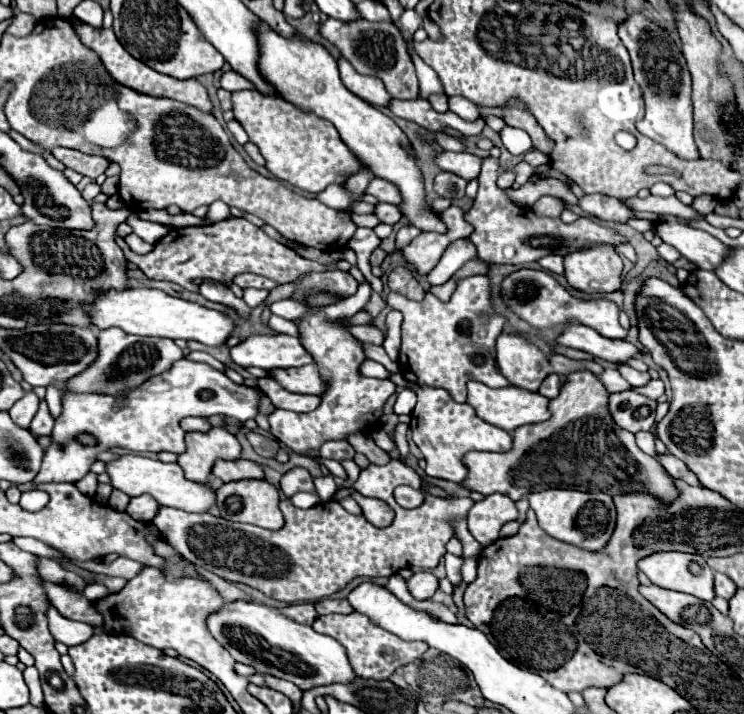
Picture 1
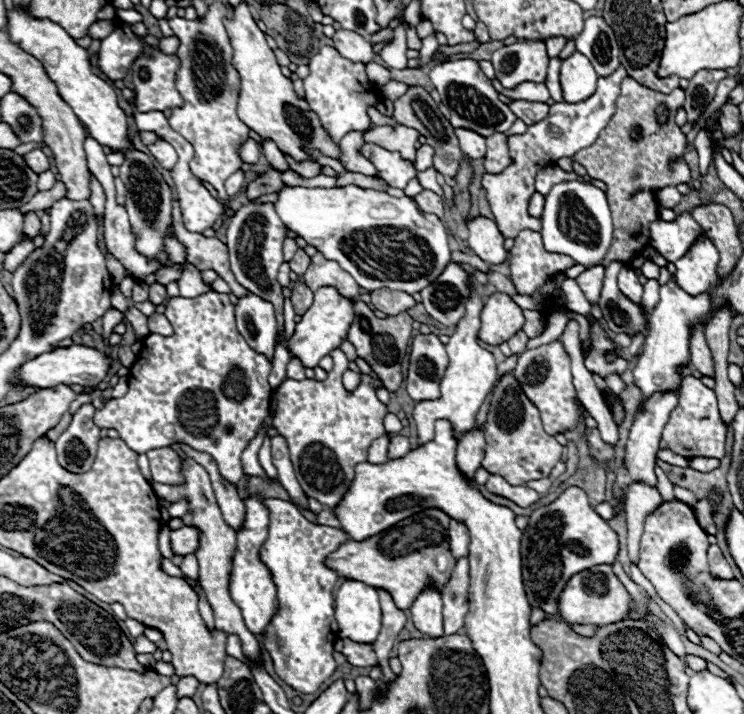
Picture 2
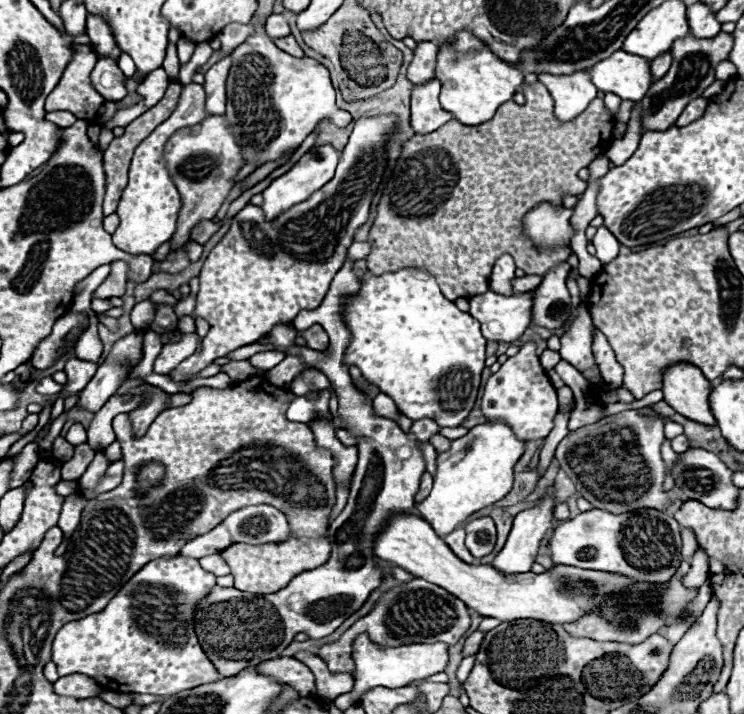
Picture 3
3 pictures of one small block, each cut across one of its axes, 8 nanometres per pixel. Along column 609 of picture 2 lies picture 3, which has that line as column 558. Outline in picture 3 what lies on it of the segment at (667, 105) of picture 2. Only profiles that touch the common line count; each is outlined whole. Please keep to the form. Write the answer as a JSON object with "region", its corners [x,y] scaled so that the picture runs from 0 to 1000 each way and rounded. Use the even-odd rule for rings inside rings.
{"region":[[[726,115],[707,120],[704,129],[707,146],[677,143],[664,165],[645,176],[621,176],[605,168],[581,188],[556,188],[540,199],[527,249],[516,258],[505,283],[492,336],[497,342],[492,375],[500,384],[530,381],[548,373],[570,375],[589,392],[594,412],[602,420],[613,420],[653,409],[656,384],[672,356],[685,356],[696,375],[720,387],[734,387],[742,373],[763,361],[763,345],[745,353],[720,350],[699,328],[699,311],[712,291],[731,280],[753,286],[761,272],[785,269],[788,255],[774,244],[804,221],[804,216],[812,216],[812,207],[823,199],[825,165],[815,157],[812,140],[801,137],[774,168],[753,174],[745,162],[745,143]]]}

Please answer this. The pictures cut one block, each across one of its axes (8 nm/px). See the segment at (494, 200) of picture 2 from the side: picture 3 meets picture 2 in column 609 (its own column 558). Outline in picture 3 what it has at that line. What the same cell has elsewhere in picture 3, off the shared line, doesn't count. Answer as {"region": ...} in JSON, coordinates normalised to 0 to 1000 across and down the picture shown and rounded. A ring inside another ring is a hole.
{"region":[[[785,98],[763,106],[726,104],[723,115],[737,123],[745,140],[745,157],[750,171],[766,171],[769,165],[774,165],[804,132],[801,120],[793,115],[793,106]]]}

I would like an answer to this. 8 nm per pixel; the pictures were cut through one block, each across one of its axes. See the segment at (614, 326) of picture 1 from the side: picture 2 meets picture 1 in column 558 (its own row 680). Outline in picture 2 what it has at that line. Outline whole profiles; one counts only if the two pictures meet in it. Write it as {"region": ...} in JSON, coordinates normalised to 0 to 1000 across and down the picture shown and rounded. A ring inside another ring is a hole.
{"region":[[[360,697],[355,706],[363,714],[363,739],[360,739],[360,756],[349,768],[349,782],[366,798],[366,812],[371,818],[371,835],[374,835],[376,854],[360,874],[360,882],[347,894],[352,905],[360,910],[360,916],[366,919],[371,944],[395,966],[406,972],[419,972],[452,938],[446,913],[449,913],[449,899],[454,894],[454,871],[449,866],[446,826],[454,812],[454,804],[446,796],[441,796],[435,784],[441,782],[441,776],[452,773],[462,759],[468,759],[468,751],[452,739],[427,737],[427,734],[414,731],[392,703]]]}

